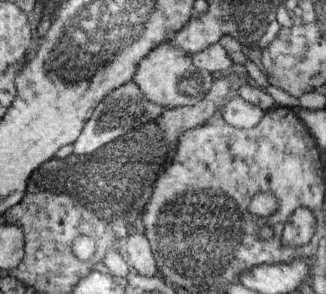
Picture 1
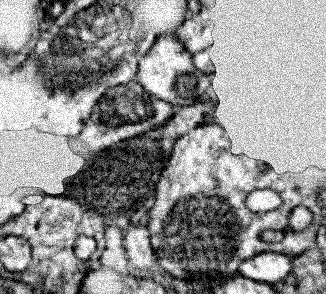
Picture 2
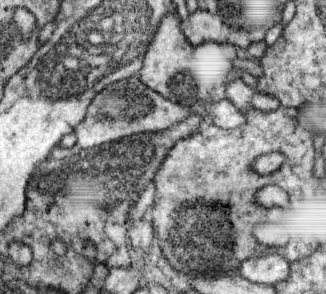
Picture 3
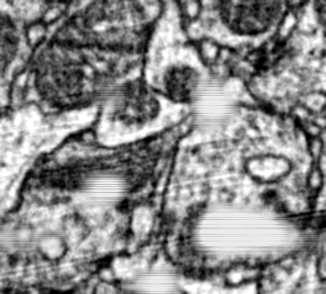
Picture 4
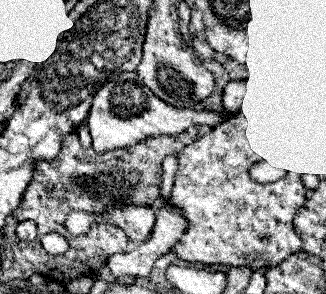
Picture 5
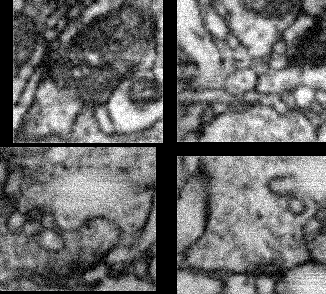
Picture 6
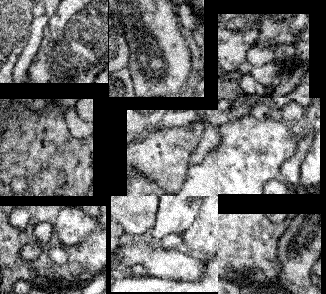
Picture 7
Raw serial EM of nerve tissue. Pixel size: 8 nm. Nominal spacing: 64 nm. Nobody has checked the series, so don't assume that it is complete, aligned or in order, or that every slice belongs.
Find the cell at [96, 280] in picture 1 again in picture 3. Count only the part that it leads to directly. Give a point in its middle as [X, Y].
[121, 281]

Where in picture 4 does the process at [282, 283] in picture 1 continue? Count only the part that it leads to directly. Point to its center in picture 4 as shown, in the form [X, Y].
[237, 276]

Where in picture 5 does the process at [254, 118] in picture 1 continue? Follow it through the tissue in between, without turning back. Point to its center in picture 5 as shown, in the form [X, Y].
[122, 109]

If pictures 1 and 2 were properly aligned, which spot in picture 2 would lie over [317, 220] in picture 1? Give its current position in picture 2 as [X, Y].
[317, 211]

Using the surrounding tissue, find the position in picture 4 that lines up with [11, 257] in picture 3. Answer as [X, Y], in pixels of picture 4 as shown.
[5, 262]

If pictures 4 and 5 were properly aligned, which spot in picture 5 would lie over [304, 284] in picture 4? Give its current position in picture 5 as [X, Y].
[311, 284]

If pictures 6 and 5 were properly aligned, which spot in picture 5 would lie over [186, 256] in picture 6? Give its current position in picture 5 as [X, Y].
[179, 248]

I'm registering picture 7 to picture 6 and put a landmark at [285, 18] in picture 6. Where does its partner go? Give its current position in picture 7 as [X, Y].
[250, 38]

